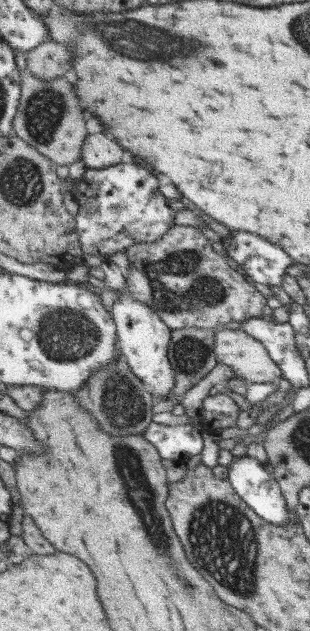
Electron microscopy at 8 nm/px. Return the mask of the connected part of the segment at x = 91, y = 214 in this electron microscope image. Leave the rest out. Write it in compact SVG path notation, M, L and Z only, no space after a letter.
M126 159L103 169L88 168L83 177L74 181L73 197L79 210L76 215L77 232L85 253L108 261L110 255L145 242L163 238L175 226L175 211L167 206L159 177L149 169Z

